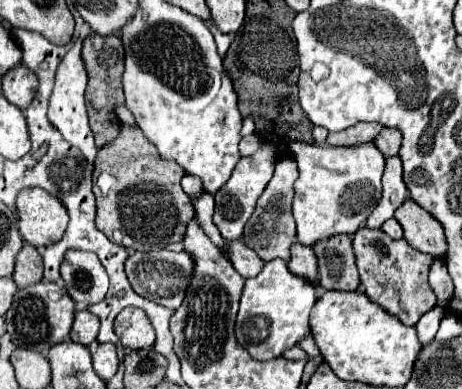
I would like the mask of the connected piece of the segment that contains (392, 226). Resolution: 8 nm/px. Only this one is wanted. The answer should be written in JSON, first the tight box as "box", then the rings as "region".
{"box":[381,219,403,239],"region":[[[389,219],[389,221],[385,221],[381,229],[383,229],[391,239],[401,239],[401,237],[403,237],[403,229],[401,229],[401,225],[397,223],[397,219]]]}

